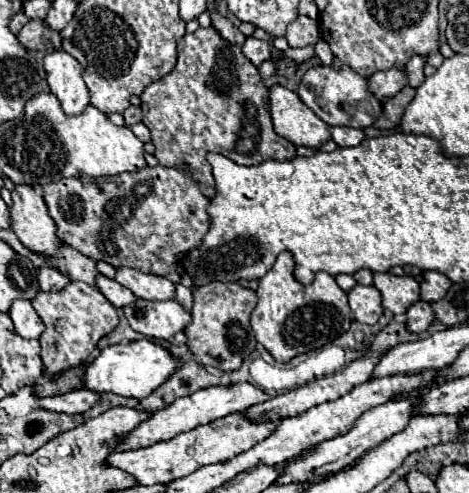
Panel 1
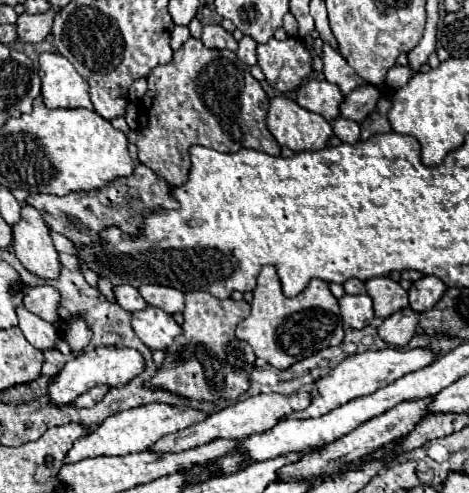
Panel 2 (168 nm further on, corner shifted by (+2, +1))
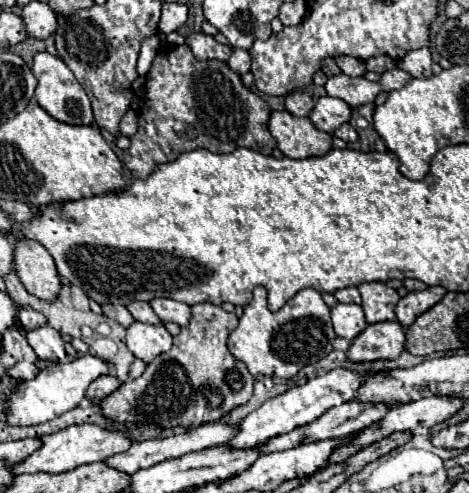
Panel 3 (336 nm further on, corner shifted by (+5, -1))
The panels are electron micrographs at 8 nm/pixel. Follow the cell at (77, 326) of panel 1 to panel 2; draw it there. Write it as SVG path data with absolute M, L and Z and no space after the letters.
M73 318L71 328L63 332L63 338L69 342L73 352L81 352L91 340L91 328L81 318Z

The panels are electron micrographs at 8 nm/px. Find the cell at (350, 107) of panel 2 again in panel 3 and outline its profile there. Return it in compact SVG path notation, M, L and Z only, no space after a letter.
M324 96L316 100L316 106L308 118L314 122L316 128L332 134L340 124L350 120L350 114L352 114L350 104L344 104L344 100L336 100L332 96Z

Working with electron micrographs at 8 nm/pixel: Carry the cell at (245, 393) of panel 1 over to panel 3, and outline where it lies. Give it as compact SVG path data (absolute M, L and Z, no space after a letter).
M80 424L80 426L68 426L56 434L42 436L42 448L36 450L32 456L28 456L22 464L14 466L14 474L24 474L24 472L50 472L50 474L60 474L68 472L76 466L106 460L108 456L126 452L132 446L132 440L128 438L126 432L120 430L108 430L100 428L98 424Z

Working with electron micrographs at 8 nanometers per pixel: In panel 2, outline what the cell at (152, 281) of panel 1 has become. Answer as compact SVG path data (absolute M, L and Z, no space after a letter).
M141 286L139 294L147 304L161 308L167 314L177 314L185 308L185 296L179 290L171 290L167 286Z

